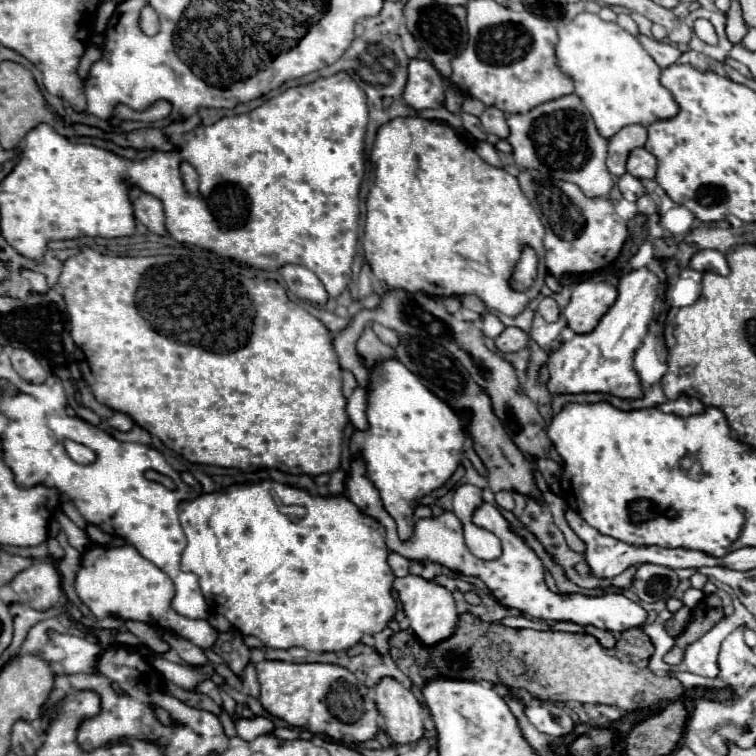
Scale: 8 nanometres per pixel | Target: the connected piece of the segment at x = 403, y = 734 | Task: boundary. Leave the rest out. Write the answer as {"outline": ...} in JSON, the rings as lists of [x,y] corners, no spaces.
{"outline":[[[381,678],[375,684],[375,704],[385,718],[385,730],[393,744],[411,744],[423,738],[423,708],[399,680]]]}

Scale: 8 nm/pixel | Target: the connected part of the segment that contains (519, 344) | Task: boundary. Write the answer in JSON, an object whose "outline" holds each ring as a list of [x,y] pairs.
{"outline":[[[515,326],[505,328],[505,330],[495,338],[495,346],[497,346],[497,350],[503,352],[503,354],[519,352],[519,350],[523,350],[527,344],[529,344],[529,336],[527,336],[523,330],[515,328]]]}

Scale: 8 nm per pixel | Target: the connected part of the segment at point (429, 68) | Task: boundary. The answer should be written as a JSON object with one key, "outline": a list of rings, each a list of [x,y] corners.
{"outline":[[[423,58],[409,62],[409,80],[405,86],[403,100],[415,110],[441,108],[445,102],[445,86],[437,68]]]}

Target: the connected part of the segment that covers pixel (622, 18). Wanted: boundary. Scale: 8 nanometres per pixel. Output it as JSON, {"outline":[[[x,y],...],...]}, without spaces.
{"outline":[[[619,14],[619,16],[617,16],[617,24],[619,24],[623,30],[627,30],[629,34],[639,36],[639,28],[637,28],[637,24],[633,22],[633,18],[631,18],[629,14]]]}

